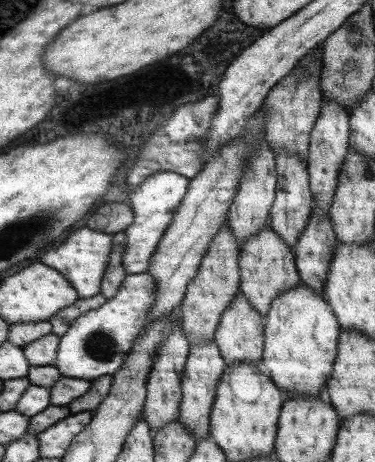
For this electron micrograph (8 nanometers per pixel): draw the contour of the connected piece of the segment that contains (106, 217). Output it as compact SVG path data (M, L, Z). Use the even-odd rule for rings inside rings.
M107 198L104 204L85 221L85 227L97 233L107 235L125 230L133 220L133 211L129 205Z

